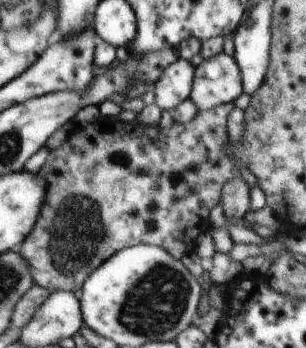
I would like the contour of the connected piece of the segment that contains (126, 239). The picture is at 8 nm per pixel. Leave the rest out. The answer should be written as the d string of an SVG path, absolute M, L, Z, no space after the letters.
M227 103L224 105L218 105L217 108L212 108L206 111L199 110L194 117L193 121L188 123L173 123L170 127L160 127L159 125L152 126L144 124L139 119L131 122L123 122L121 120L114 119L112 127L106 127L106 133L102 131L92 131L92 133L86 134L84 129L75 128L69 137L60 145L60 147L52 150L44 162L44 165L38 170L38 175L46 181L46 201L42 203L42 209L36 219L36 225L32 228L32 231L28 234L28 237L22 242L20 248L20 255L22 259L27 261L30 267L30 273L34 282L39 286L45 287L48 291L67 291L78 295L82 289L82 285L90 273L95 269L98 269L102 263L109 260L115 253L118 253L121 249L132 247L140 244L152 244L165 249L172 257L179 260L188 254L197 251L197 239L203 233L210 233L212 230L210 223L210 212L216 205L221 204L221 191L225 183L232 181L234 177L240 178L240 169L238 165L231 159L226 157L224 153L224 143L226 139L229 139L228 135L228 115L230 111L235 108L233 103Z

